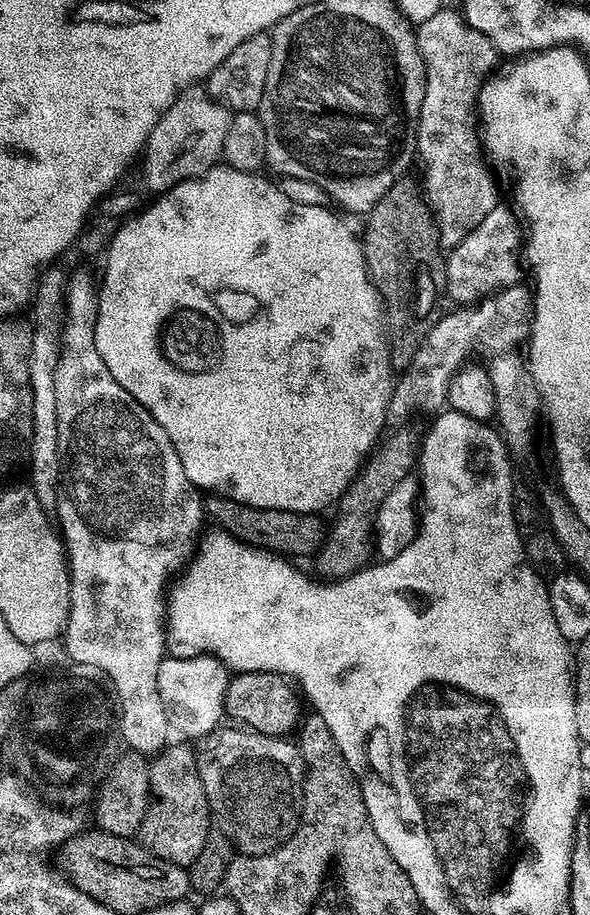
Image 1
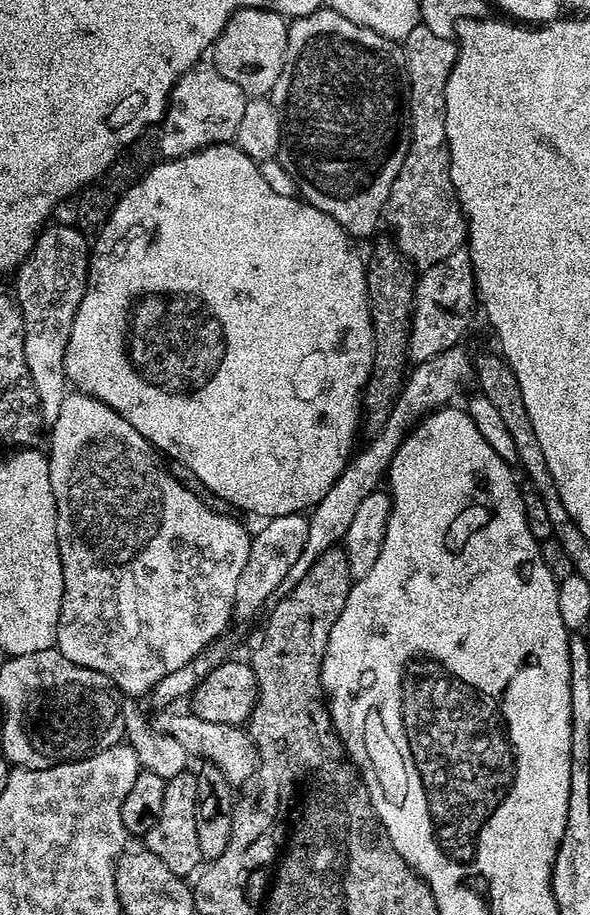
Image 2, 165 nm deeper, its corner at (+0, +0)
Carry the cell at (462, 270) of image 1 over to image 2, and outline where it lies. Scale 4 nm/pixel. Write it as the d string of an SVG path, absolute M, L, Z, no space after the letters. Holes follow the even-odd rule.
M461 250L423 269L416 281L416 299L412 301L412 325L408 331L408 358L413 365L426 362L446 350L457 347L468 332L472 307L478 304L476 279L467 251Z

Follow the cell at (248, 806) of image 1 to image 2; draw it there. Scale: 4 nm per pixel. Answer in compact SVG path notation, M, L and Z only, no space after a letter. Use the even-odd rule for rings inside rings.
M159 709L155 711L152 720L149 719L149 727L155 732L161 732L163 736L174 738L174 742L178 742L189 754L189 757L195 758L197 761L207 762L218 766L218 770L222 770L222 774L226 774L226 778L234 786L240 786L253 779L256 775L256 747L252 745L247 731L243 727L220 722L207 722L200 719L191 712L180 714L173 709Z

